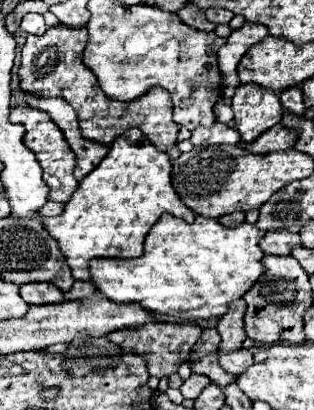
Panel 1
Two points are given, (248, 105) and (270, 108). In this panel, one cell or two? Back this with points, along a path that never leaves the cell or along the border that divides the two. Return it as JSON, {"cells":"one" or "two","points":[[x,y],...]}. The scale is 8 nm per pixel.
{"cells":"one","points":[[258,109]]}

